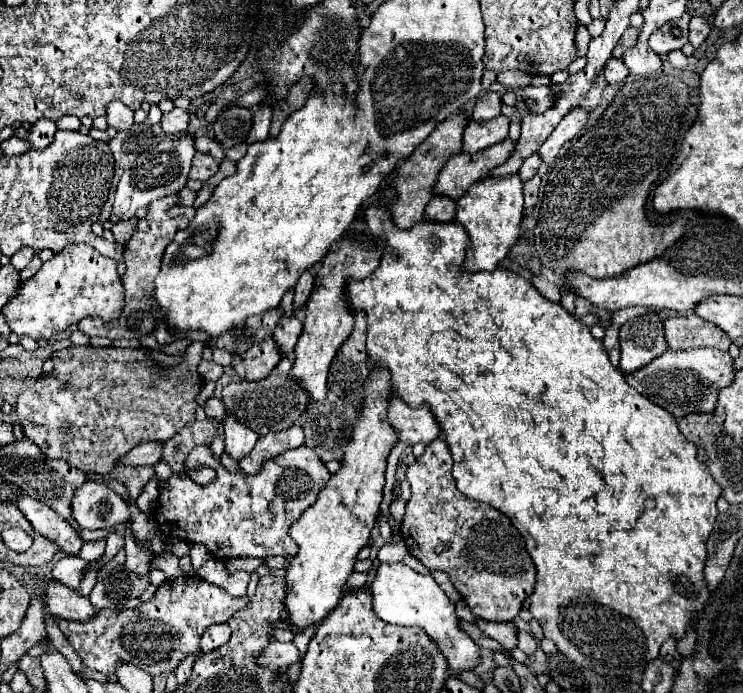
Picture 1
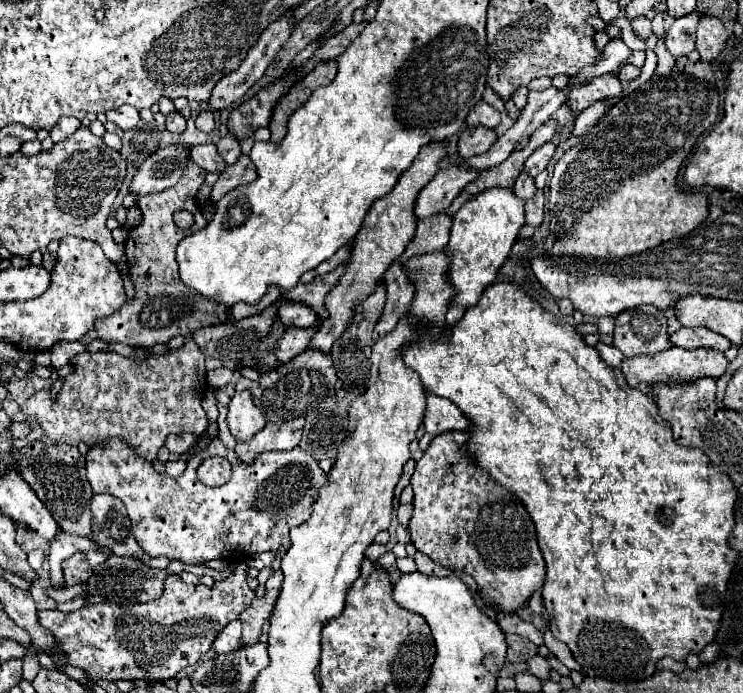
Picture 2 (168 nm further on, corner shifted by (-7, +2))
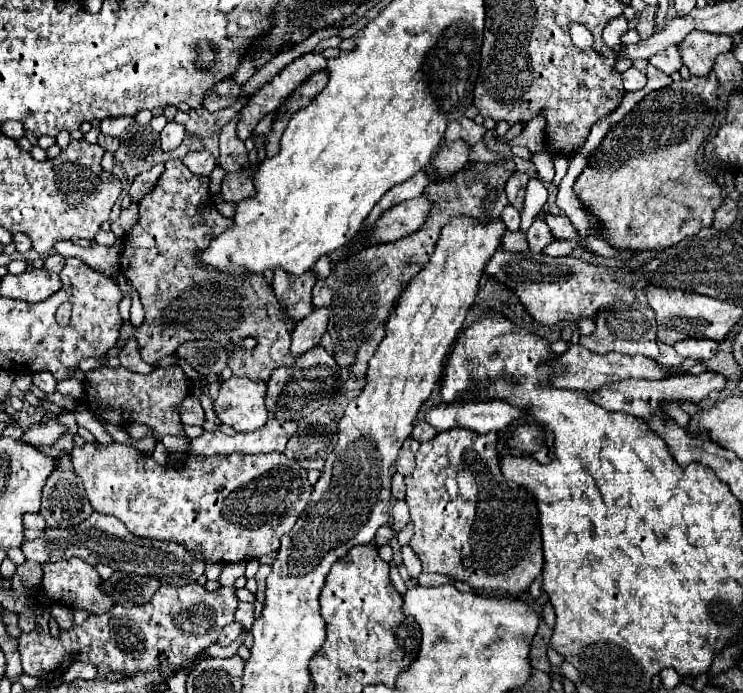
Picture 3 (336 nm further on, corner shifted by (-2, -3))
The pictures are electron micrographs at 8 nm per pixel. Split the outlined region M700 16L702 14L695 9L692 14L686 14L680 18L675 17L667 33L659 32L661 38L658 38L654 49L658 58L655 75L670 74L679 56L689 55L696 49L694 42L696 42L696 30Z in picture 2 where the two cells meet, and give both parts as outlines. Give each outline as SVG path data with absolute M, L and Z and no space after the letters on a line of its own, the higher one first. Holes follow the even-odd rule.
M697 9L692 14L675 17L669 31L665 33L665 45L667 50L677 59L679 56L689 55L696 49L696 30L700 20Z
M659 32L656 48L654 49L654 53L658 58L657 67L654 71L655 75L666 75L670 74L672 69L675 68L676 58L667 50L667 46L665 45L665 34L663 32Z

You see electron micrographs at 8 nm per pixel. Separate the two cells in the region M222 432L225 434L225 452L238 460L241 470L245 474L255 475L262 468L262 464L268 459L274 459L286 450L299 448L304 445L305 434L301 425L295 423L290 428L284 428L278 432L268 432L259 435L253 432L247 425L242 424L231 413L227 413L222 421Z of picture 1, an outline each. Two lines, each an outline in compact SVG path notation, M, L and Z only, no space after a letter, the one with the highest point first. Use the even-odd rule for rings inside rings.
M227 413L222 421L222 432L225 434L225 452L235 460L248 456L259 438L259 434L247 428L231 413Z
M297 423L278 432L259 435L252 452L238 460L238 464L245 474L255 475L266 460L274 459L286 450L299 448L304 445L304 441L304 431Z

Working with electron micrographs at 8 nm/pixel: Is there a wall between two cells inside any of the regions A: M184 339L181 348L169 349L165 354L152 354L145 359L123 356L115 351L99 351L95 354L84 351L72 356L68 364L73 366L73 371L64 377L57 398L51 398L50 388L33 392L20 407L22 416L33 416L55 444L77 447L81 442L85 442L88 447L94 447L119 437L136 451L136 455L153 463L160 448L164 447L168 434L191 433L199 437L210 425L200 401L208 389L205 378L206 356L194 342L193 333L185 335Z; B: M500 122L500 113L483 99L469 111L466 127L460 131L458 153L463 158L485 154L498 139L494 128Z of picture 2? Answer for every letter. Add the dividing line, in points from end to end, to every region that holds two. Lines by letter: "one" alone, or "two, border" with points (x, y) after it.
A: one
B: two, border (466, 127), (485, 125), (493, 129)

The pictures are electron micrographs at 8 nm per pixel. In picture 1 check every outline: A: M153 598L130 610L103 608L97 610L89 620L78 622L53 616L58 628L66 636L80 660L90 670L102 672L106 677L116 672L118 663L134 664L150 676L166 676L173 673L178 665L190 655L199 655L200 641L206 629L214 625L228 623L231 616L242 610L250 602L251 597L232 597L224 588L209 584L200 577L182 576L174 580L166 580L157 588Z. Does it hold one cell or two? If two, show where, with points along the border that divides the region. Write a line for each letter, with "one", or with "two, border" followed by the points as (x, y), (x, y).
A: one

